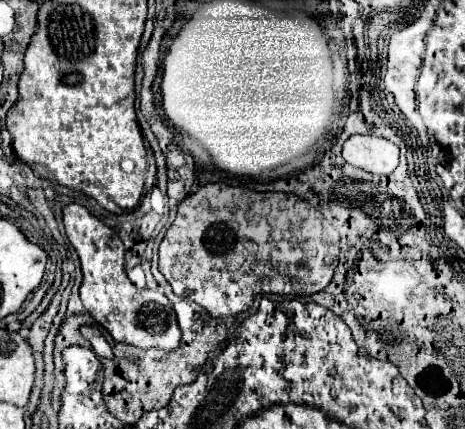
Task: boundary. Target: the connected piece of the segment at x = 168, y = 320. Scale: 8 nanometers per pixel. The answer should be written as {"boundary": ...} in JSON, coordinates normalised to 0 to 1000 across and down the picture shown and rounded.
{"boundary":[[[151,473],[138,483],[138,538],[146,562],[159,571],[172,618],[176,618],[176,664],[172,664],[172,697],[185,716],[185,725],[245,786],[254,800],[275,800],[301,814],[323,814],[323,809],[344,809],[353,818],[374,818],[387,804],[387,762],[378,753],[378,730],[370,720],[370,706],[357,697],[353,683],[327,678],[327,674],[297,674],[292,664],[280,660],[271,632],[267,632],[267,571],[254,552],[249,538],[228,529],[219,515],[211,515],[189,487],[181,487],[168,473]]]}

